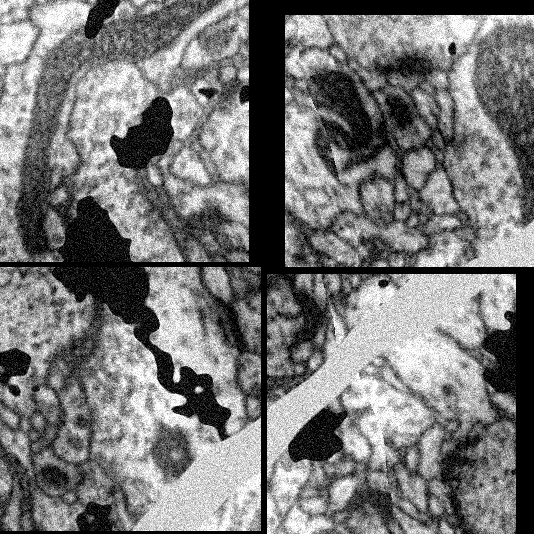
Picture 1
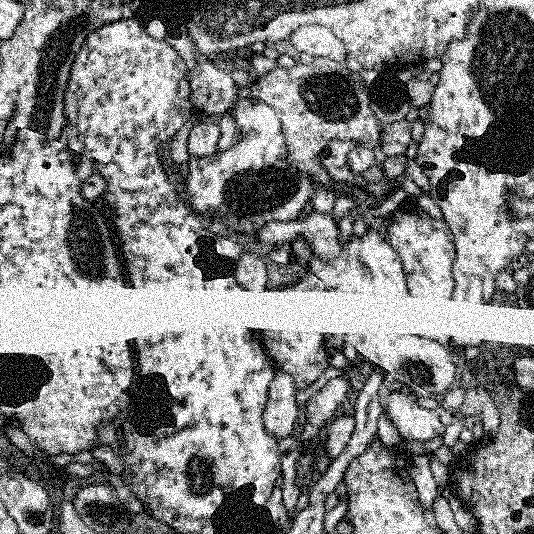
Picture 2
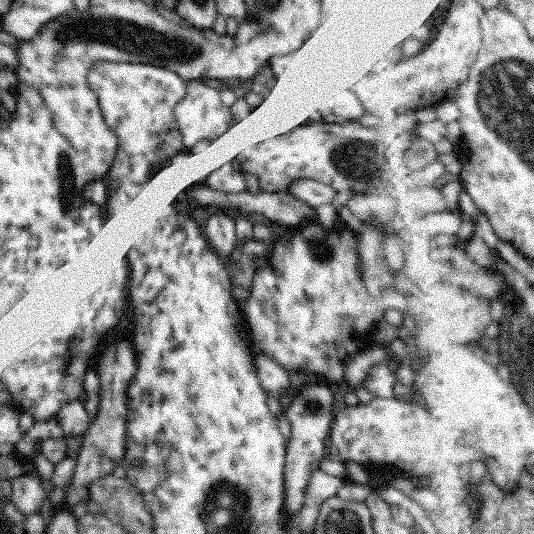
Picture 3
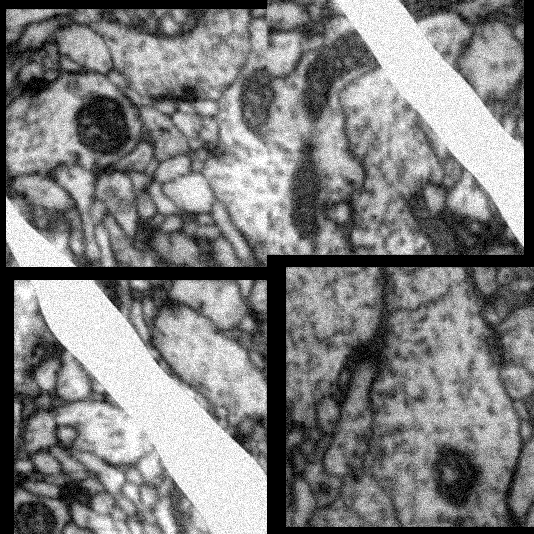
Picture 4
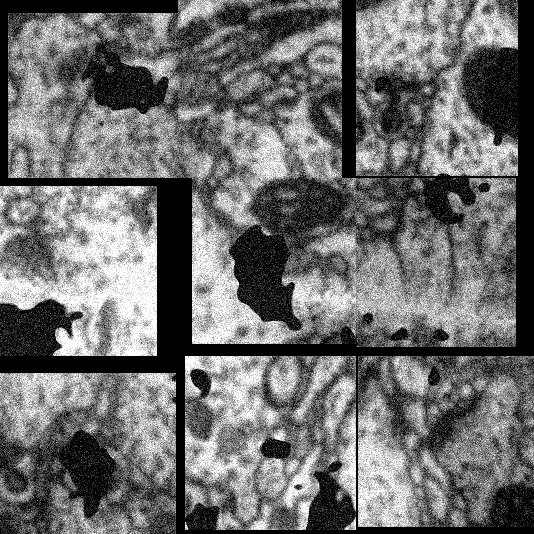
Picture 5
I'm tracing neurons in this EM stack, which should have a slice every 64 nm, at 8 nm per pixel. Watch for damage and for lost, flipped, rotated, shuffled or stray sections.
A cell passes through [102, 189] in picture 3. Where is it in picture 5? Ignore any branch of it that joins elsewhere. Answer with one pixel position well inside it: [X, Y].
[21, 211]

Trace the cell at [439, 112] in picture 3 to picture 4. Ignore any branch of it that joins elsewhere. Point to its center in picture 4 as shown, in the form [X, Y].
[205, 108]

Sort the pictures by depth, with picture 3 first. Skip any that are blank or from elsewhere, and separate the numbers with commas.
3, 4, 1, 2, 5

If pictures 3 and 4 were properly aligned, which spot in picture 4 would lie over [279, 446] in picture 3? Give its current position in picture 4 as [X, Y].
[519, 432]

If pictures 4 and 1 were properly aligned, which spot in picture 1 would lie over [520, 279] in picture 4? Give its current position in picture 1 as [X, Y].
[230, 242]

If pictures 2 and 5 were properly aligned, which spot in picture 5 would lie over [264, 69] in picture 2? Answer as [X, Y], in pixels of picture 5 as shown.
[271, 94]

